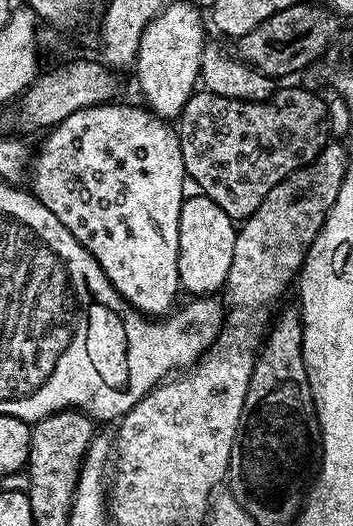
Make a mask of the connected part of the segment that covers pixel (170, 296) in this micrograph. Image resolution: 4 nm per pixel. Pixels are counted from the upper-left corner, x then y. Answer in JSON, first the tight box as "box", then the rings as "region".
{"box":[30,102,186,317],"region":[[[124,102],[78,109],[78,113],[70,113],[70,117],[51,128],[40,148],[35,148],[30,163],[30,190],[96,258],[122,298],[149,317],[163,317],[173,310],[176,294],[182,291],[178,273],[178,217],[186,198],[186,176],[180,137],[169,120],[161,119],[147,106],[135,107]]]}

